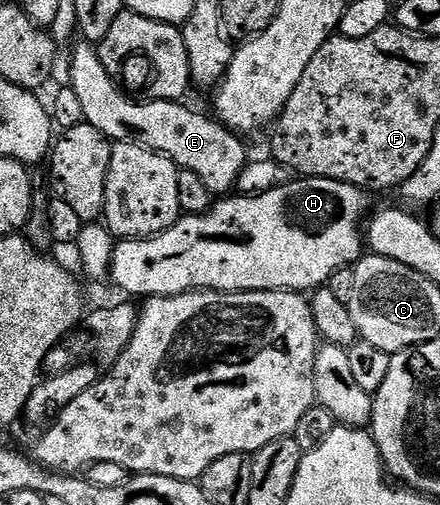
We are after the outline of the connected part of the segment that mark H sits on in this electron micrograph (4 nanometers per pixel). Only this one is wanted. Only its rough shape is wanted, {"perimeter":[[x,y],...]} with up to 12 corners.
{"perimeter":[[295,177],[119,241],[142,300],[313,292],[363,257],[367,191]]}

